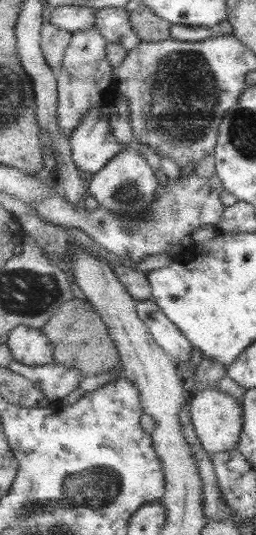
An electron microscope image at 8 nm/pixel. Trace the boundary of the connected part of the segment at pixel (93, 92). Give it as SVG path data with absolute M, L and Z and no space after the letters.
M96 28L74 32L63 66L56 73L59 85L58 124L69 139L75 128L84 124L84 118L92 108L108 103L106 93L112 83L113 66L107 57L107 45L107 37Z

